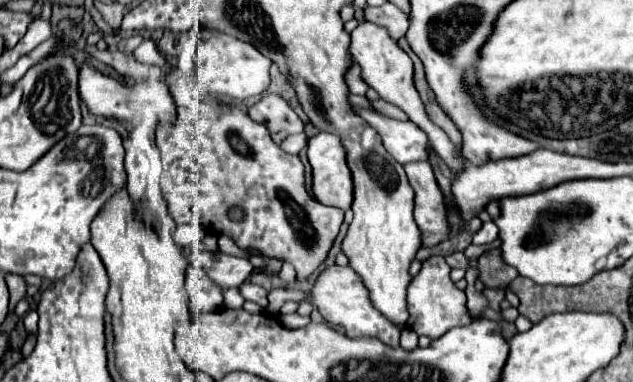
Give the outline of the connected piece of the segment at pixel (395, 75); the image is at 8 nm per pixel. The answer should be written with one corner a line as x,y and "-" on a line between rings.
360,21
358,27
352,31
350,55
352,55
354,63
360,65
362,79
372,89
376,89
378,95
384,101
394,103
396,107
400,107
410,117
410,121
414,121
418,127
422,127
422,131
426,131
426,135
430,139
430,145
438,151
438,155
446,161
446,165
452,171
458,173
464,167
464,161
456,155
456,149
450,143
450,139
446,137
446,133
428,119
428,115
424,111
424,105
422,105
422,99
420,99
420,95
418,95
418,91
414,87
414,67
412,67
412,61
408,57
408,53
398,45
398,41
394,41
390,37
390,33
386,33
386,29
382,29
380,25
374,25
370,21

